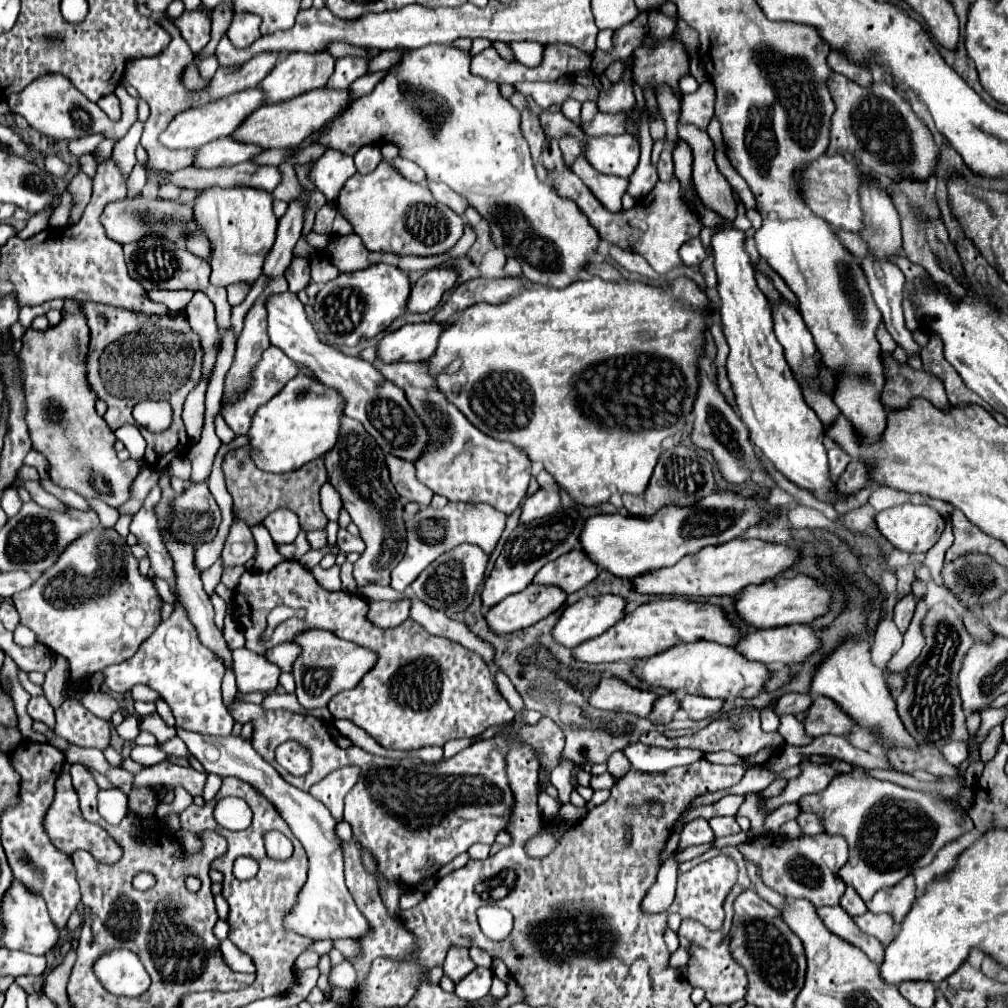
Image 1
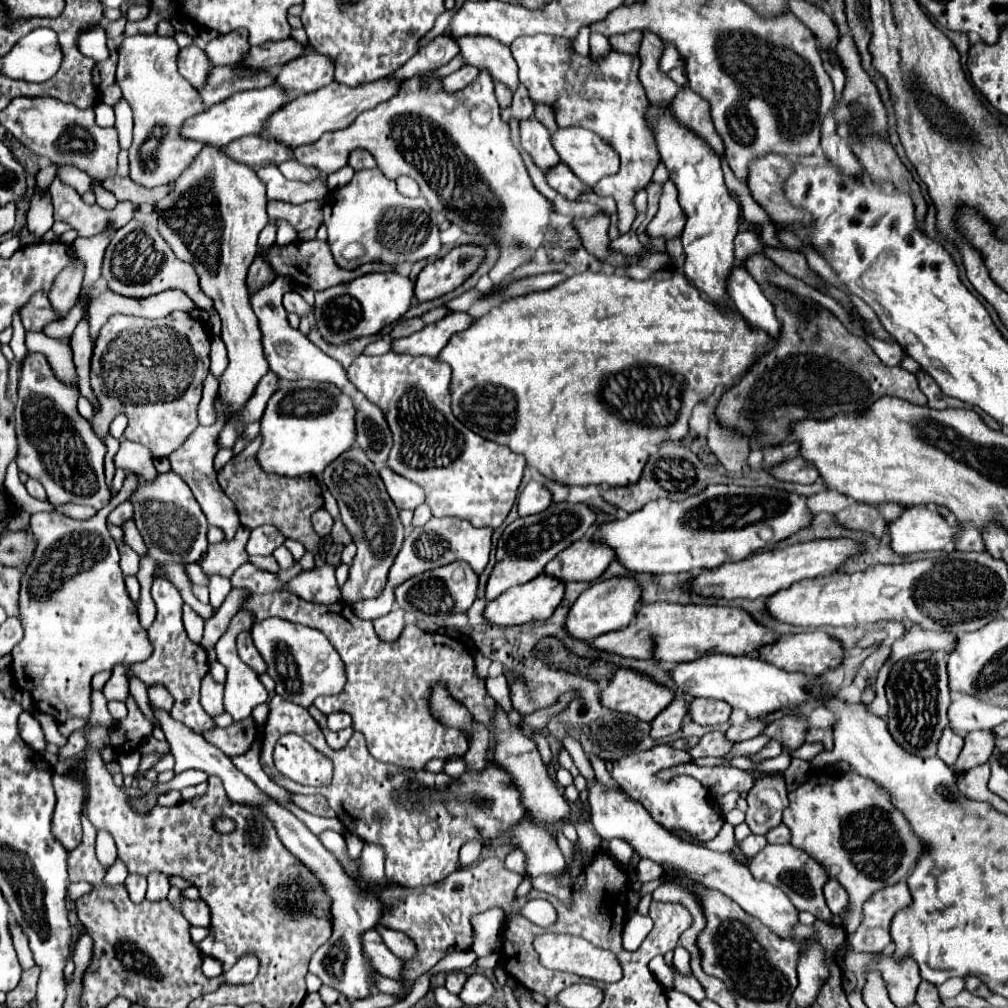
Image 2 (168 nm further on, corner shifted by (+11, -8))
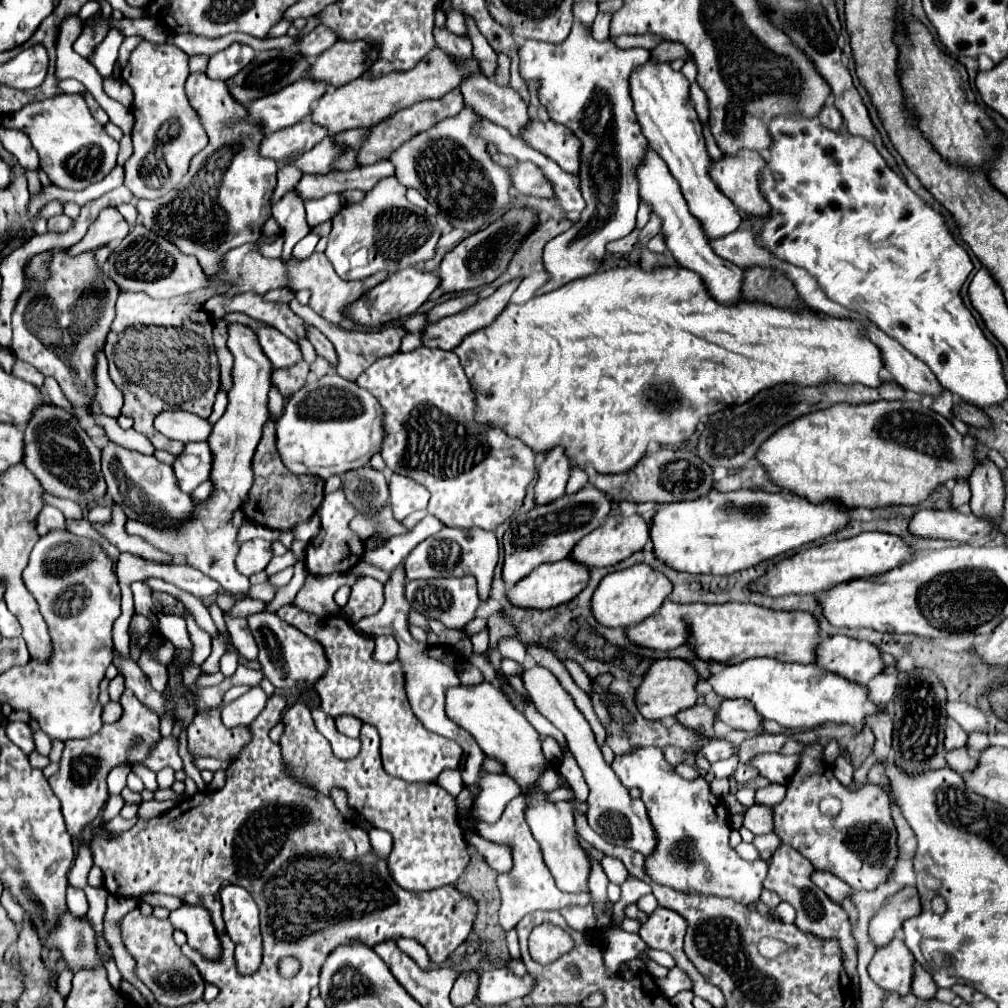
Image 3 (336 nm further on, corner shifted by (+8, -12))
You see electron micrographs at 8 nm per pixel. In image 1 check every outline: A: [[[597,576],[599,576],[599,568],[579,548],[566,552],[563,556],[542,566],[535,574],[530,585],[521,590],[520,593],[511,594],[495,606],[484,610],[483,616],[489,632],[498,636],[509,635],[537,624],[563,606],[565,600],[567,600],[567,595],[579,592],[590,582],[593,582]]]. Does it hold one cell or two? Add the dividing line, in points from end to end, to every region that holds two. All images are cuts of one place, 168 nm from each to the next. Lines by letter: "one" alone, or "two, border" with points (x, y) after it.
A: two, border (531, 583), (538, 586), (557, 587), (566, 595)

